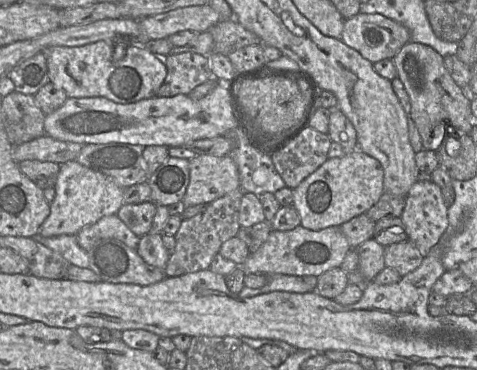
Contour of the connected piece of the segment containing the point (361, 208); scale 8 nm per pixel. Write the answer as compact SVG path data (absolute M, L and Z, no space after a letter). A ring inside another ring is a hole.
M355 149L341 157L328 158L293 189L292 205L300 216L300 225L308 230L318 231L332 226L340 227L352 218L366 213L384 193L383 178L383 169L379 161L359 149Z

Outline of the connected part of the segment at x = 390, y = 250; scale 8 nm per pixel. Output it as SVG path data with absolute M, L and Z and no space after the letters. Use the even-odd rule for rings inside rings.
M409 240L388 245L384 249L385 266L394 269L401 277L421 264L425 253Z

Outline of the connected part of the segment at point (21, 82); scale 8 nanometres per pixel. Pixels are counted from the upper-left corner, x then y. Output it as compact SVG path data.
M38 53L15 67L8 75L15 91L34 96L50 82L45 53Z

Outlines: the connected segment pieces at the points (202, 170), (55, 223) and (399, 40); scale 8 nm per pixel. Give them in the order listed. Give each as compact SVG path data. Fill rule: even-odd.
M196 154L189 167L189 184L183 197L185 207L209 204L240 188L238 168L230 155Z
M76 160L60 164L54 188L55 197L50 204L49 216L39 228L39 234L44 237L76 235L83 227L96 223L102 217L117 214L123 205L123 188L108 176Z
M359 12L344 20L340 39L374 64L393 59L410 41L410 33L402 24L381 14Z

